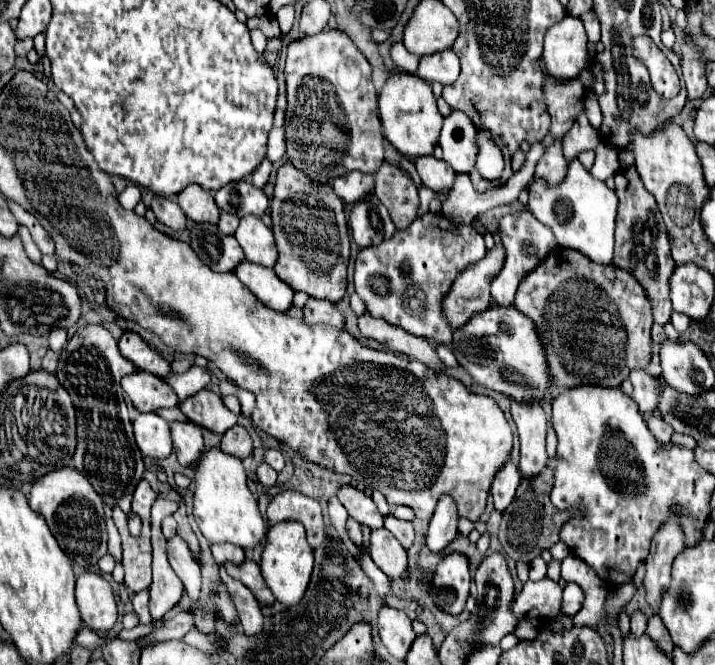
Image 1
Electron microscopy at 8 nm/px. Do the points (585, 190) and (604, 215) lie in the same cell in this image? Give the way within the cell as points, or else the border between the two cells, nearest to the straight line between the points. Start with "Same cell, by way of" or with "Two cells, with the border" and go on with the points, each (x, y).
Same cell, by way of (593, 203)

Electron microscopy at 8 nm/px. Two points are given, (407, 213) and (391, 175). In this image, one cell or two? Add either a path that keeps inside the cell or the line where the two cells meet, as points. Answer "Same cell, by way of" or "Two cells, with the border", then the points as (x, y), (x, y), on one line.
Same cell, by way of (402, 209)

